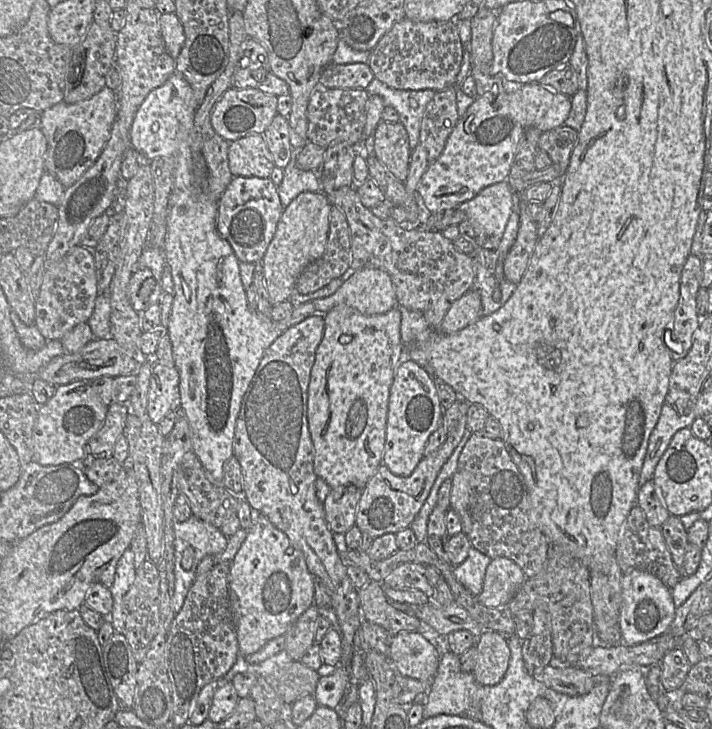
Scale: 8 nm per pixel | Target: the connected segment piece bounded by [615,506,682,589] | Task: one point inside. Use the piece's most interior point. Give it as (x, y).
(640, 546)

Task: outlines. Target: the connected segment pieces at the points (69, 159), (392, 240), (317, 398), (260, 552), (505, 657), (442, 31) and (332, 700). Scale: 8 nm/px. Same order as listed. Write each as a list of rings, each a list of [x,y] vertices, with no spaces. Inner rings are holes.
[[[108,87],[87,100],[58,103],[40,114],[40,127],[47,139],[46,171],[68,188],[73,185],[101,155],[111,136],[118,114],[118,94]]]
[[[355,186],[341,187],[326,196],[332,205],[345,213],[348,221],[351,234],[350,268],[377,268],[387,272],[398,305],[420,311],[431,327],[438,328],[452,303],[473,288],[475,268],[472,256],[459,252],[440,231],[399,225],[391,218],[378,218],[362,204]]]
[[[340,304],[323,316],[324,334],[311,369],[307,400],[314,472],[331,489],[347,485],[364,488],[382,464],[389,392],[405,349],[400,333],[401,312],[395,307],[386,313],[368,316]]]
[[[261,515],[247,530],[245,541],[230,564],[228,586],[239,652],[246,657],[268,641],[285,635],[298,617],[313,605],[315,578],[308,570],[302,551]]]
[[[484,630],[475,644],[476,660],[472,674],[477,682],[493,686],[505,676],[509,661],[508,639],[494,630]]]
[[[404,18],[395,23],[371,51],[368,65],[374,77],[394,89],[440,91],[455,86],[463,59],[456,19],[416,22]]]
[[[337,665],[328,675],[321,676],[313,694],[319,706],[336,709],[345,694],[347,671]]]

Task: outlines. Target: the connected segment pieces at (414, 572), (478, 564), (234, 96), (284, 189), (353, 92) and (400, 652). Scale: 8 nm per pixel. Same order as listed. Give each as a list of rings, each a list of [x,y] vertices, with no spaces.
[[[404,563],[387,575],[382,584],[397,590],[419,590],[429,598],[436,589],[425,576],[426,567],[420,563]]]
[[[471,547],[467,558],[459,565],[453,566],[453,576],[472,595],[476,596],[483,589],[485,572],[491,559],[481,551]]]
[[[258,87],[237,89],[230,88],[216,103],[212,115],[212,126],[216,133],[229,142],[240,138],[263,134],[277,113],[278,96],[266,94]]]
[[[293,148],[290,161],[284,168],[284,176],[278,186],[278,193],[283,208],[302,192],[322,192],[319,173],[304,171],[297,167],[297,158],[301,148]]]
[[[318,84],[310,96],[307,108],[308,141],[324,148],[341,142],[361,147],[368,94],[363,88],[326,88]]]
[[[400,631],[392,637],[389,659],[401,675],[432,681],[440,655],[422,632]]]

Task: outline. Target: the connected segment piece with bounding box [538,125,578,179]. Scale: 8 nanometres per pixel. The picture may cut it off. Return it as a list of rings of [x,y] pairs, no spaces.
[[[559,126],[542,132],[538,141],[538,148],[546,152],[553,164],[559,168],[563,178],[569,165],[571,153],[576,145],[578,132],[568,126]]]

